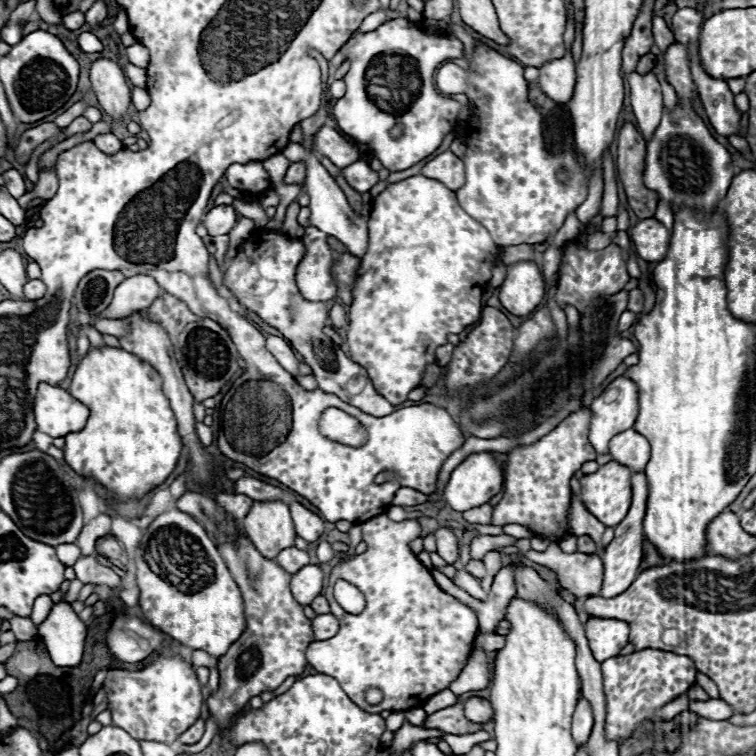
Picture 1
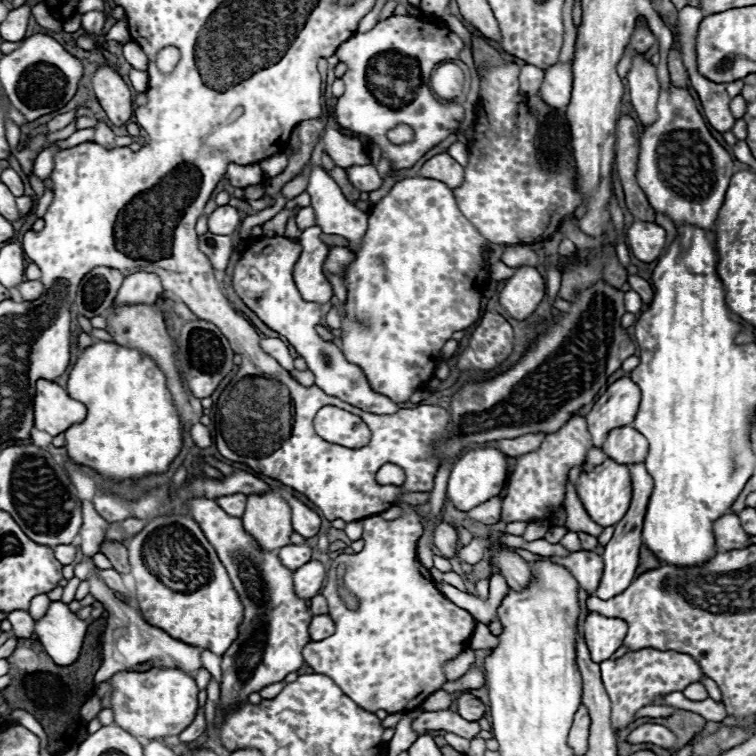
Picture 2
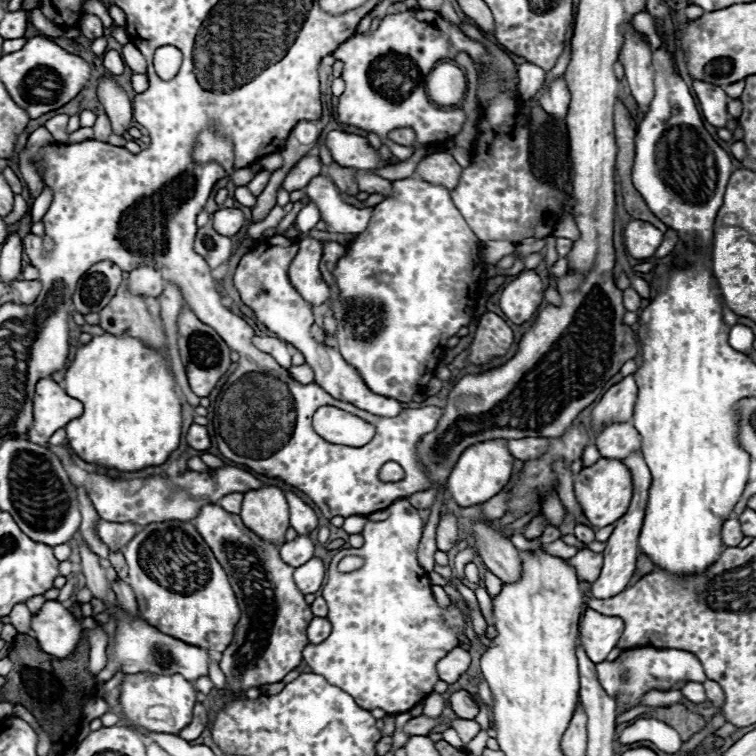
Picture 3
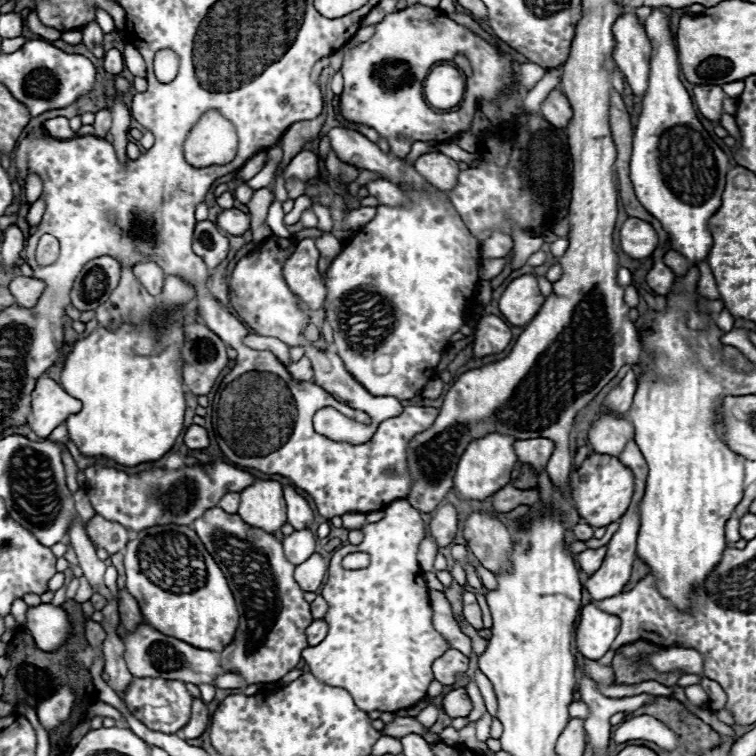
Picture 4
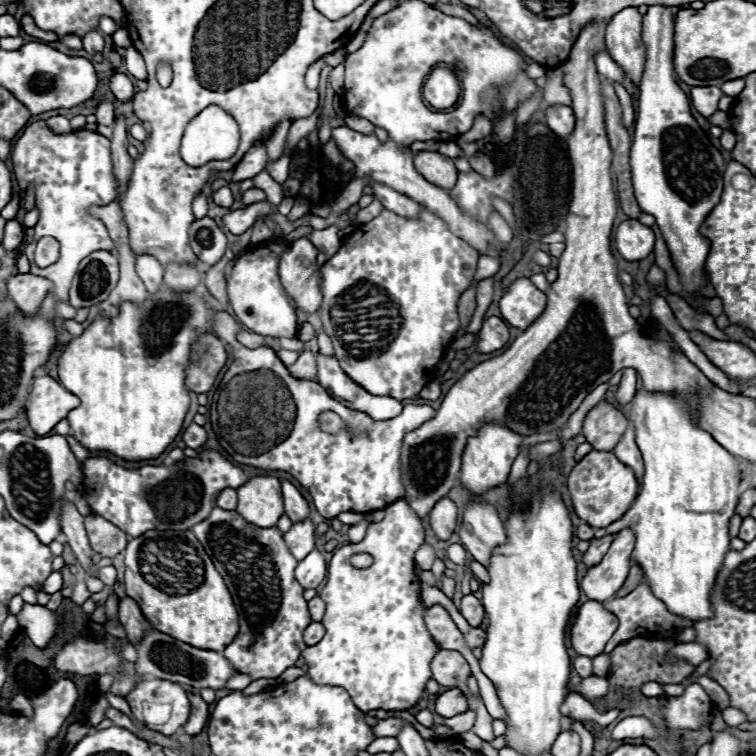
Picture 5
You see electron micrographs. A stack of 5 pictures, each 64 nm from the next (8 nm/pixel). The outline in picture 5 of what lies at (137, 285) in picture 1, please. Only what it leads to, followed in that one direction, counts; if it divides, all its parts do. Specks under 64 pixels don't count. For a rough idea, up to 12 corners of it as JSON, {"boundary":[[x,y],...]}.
{"boundary":[[148,254],[136,258],[136,272],[150,294],[162,286],[164,268]]}

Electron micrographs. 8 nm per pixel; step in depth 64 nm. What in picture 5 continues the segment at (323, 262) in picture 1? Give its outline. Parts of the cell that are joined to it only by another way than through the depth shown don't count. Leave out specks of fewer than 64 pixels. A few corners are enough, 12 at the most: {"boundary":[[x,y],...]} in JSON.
{"boundary":[[308,238],[280,258],[280,282],[298,310],[322,304],[318,250]]}

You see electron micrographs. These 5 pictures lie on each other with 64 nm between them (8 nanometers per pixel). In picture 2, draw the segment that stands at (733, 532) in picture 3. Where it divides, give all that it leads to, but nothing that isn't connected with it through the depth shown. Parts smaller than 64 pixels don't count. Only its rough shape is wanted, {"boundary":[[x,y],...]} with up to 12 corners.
{"boundary":[[724,514],[714,522],[718,552],[750,546],[736,514]]}

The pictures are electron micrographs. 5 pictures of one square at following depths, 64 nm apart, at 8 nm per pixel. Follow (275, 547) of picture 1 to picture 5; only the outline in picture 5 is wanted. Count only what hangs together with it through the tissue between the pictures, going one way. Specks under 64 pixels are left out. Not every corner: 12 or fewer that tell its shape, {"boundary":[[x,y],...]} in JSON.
{"boundary":[[280,480],[238,488],[238,514],[260,528],[284,516]]}

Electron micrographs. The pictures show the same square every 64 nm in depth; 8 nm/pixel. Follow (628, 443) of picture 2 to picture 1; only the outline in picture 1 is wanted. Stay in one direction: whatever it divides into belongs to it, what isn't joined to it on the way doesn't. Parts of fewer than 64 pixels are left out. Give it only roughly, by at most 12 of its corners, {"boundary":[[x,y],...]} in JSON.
{"boundary":[[636,430],[610,440],[616,462],[644,472],[650,444]]}

